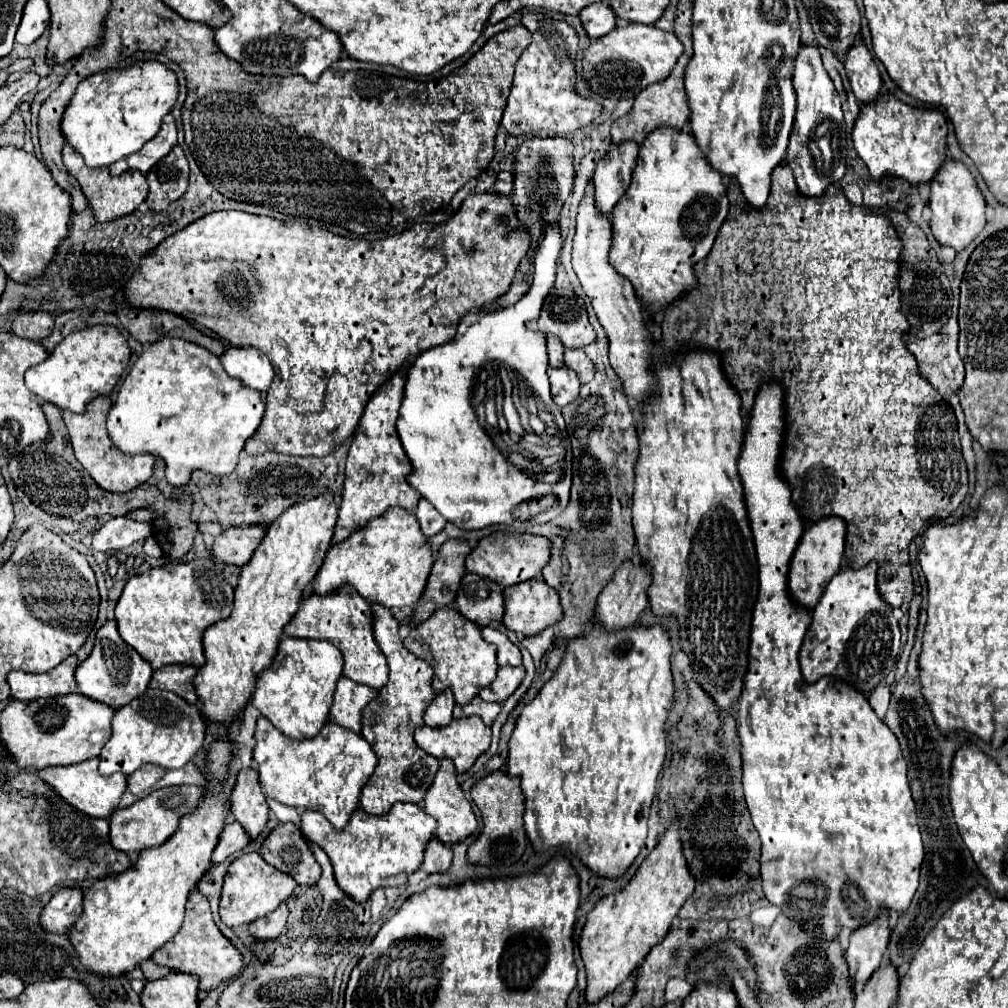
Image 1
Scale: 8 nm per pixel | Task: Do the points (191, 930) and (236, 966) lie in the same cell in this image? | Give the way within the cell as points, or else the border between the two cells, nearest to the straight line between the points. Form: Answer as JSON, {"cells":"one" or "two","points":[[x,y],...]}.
{"cells":"one","points":[[231,966]]}

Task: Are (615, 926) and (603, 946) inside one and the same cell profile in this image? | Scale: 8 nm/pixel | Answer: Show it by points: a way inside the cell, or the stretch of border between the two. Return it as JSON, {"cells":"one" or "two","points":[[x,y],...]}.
{"cells":"one","points":[[617,941]]}

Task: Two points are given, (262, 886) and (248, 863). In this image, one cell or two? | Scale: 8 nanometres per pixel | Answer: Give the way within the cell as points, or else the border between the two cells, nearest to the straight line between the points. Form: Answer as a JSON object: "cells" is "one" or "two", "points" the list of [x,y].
{"cells":"one","points":[[257,878]]}

